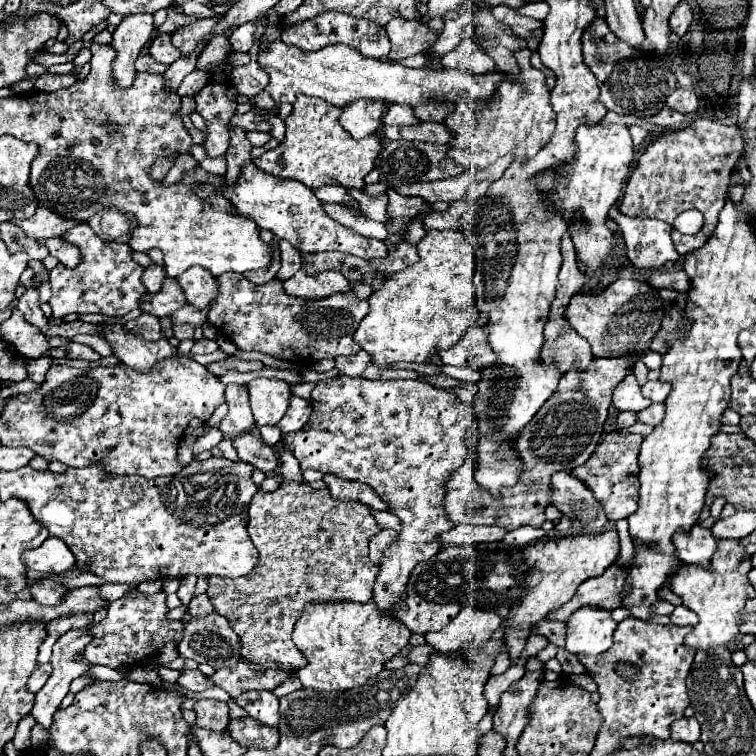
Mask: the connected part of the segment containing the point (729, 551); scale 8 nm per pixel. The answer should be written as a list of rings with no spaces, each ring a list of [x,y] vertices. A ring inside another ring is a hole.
[[[721,540],[717,554],[713,554],[711,566],[681,566],[671,578],[671,590],[681,596],[683,604],[699,616],[699,624],[691,634],[685,636],[685,646],[693,650],[709,650],[713,646],[729,646],[741,632],[741,610],[747,598],[755,596],[753,586],[749,586],[747,572],[751,570],[751,558],[741,550],[737,540]]]

